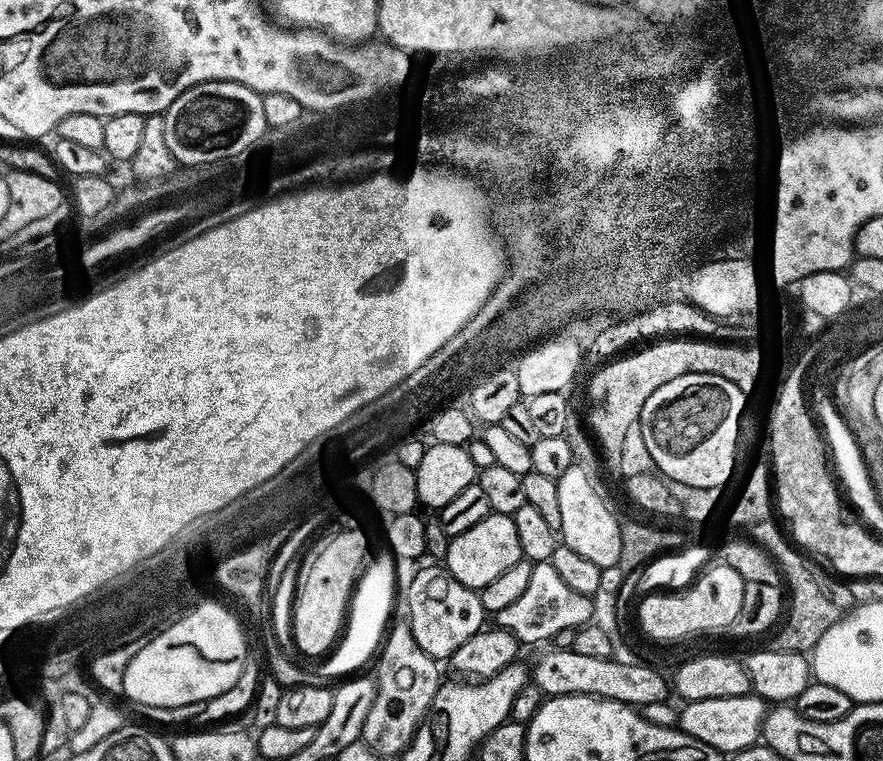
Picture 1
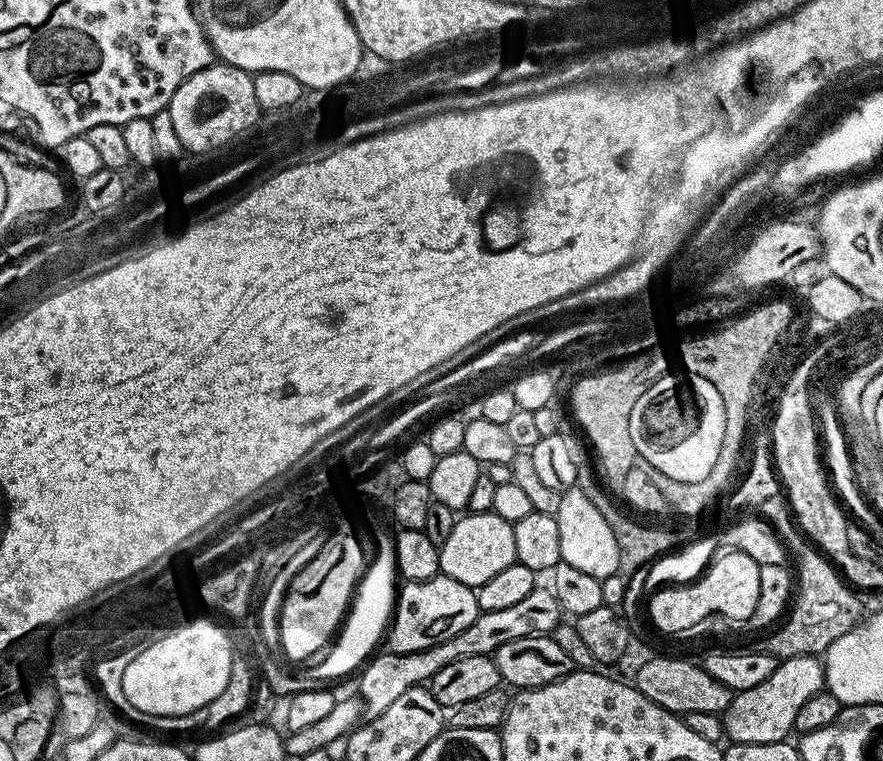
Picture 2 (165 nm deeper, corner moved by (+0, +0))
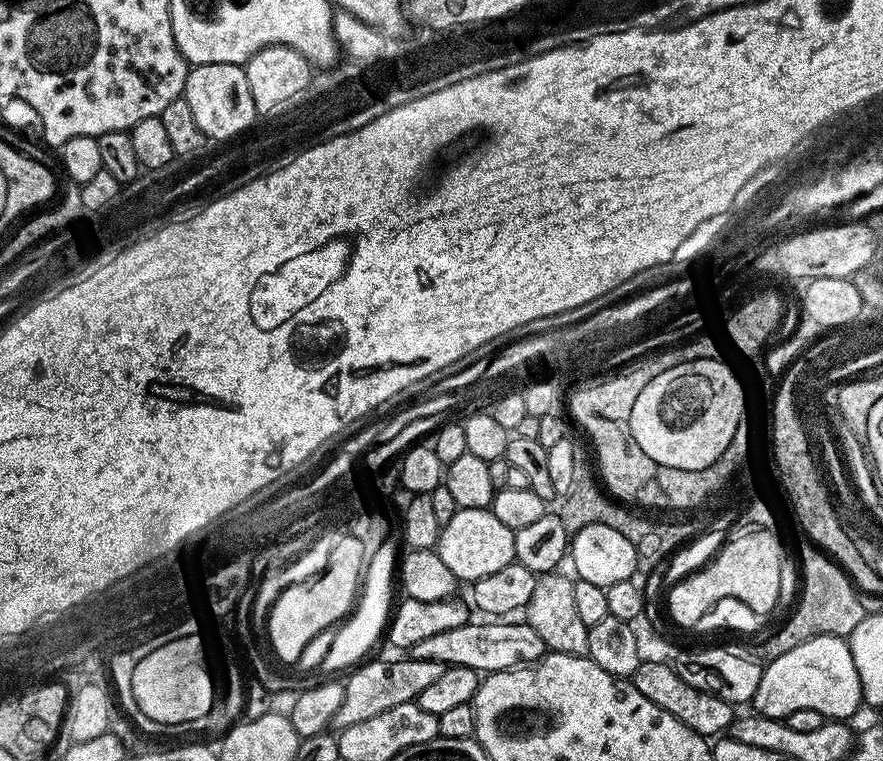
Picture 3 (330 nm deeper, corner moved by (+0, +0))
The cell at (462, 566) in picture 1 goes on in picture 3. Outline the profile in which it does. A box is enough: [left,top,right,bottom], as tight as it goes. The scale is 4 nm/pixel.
[438,508,516,582]

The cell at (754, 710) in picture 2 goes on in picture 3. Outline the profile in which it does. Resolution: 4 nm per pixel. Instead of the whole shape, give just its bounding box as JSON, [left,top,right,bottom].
[750,636,865,722]

